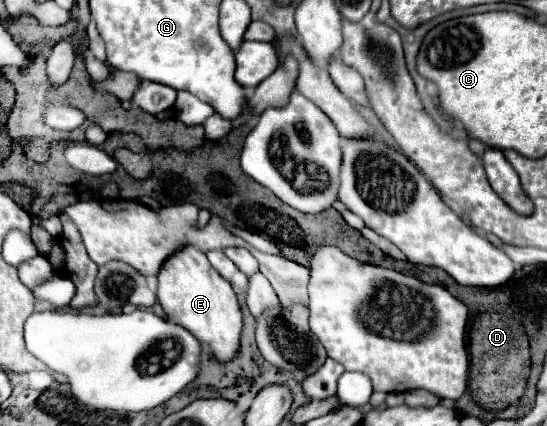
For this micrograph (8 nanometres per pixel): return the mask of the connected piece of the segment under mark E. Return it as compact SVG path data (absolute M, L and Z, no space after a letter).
M182 246L168 256L158 274L158 302L170 320L190 330L218 360L230 360L240 346L242 312L226 278L220 278L198 246Z

